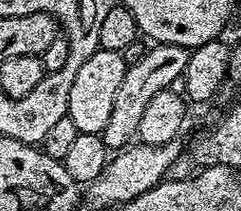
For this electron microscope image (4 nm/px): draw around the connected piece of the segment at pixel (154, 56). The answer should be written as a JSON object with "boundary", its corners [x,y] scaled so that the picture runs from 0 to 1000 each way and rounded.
{"boundary":[[[660,204],[627,223],[602,227],[585,275],[552,308],[535,308],[523,355],[506,355],[490,455],[473,464],[473,512],[456,526],[456,569],[440,578],[423,635],[452,716],[510,716],[552,682],[568,664],[573,592],[589,583],[589,545],[602,540],[622,469],[639,469],[656,431],[718,417],[763,360],[784,237],[734,213]]]}

